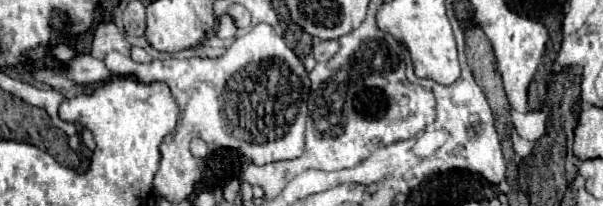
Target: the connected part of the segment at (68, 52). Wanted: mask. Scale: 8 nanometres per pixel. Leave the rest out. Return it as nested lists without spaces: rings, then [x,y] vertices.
[[[58,42],[56,46],[50,48],[50,54],[52,54],[52,58],[58,60],[58,62],[68,62],[68,60],[72,60],[72,58],[76,56],[76,50],[74,50],[74,46],[68,44],[68,42]]]

